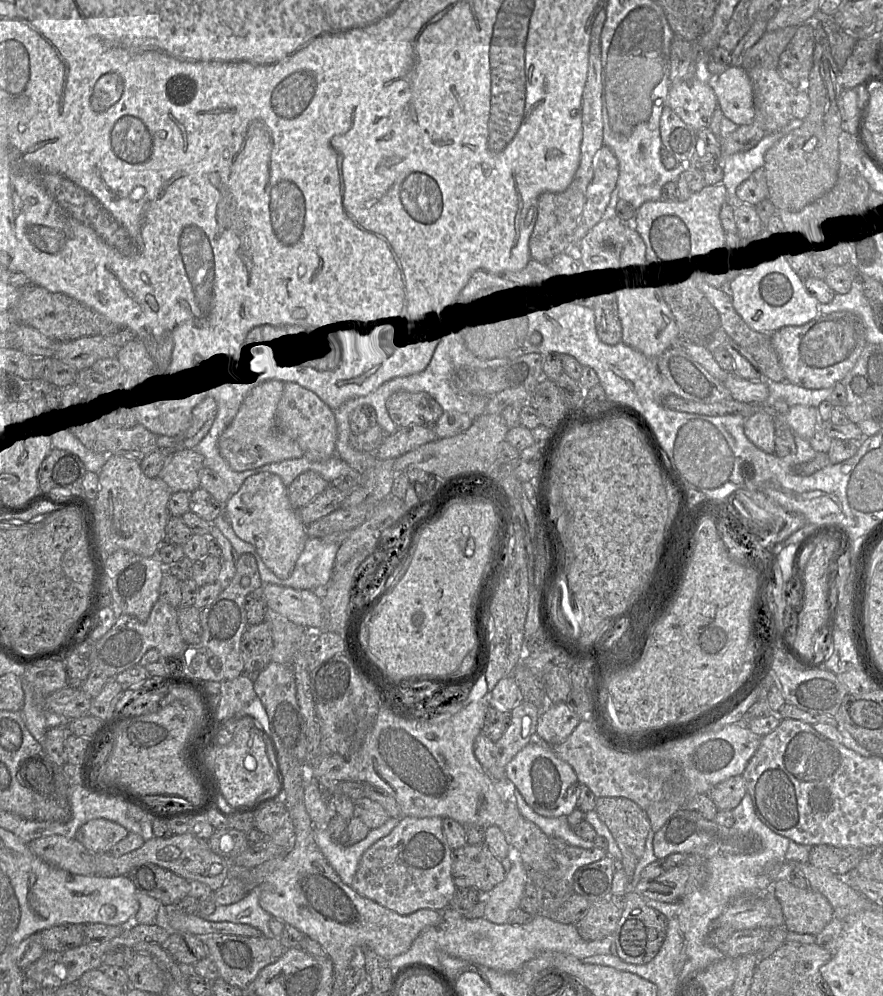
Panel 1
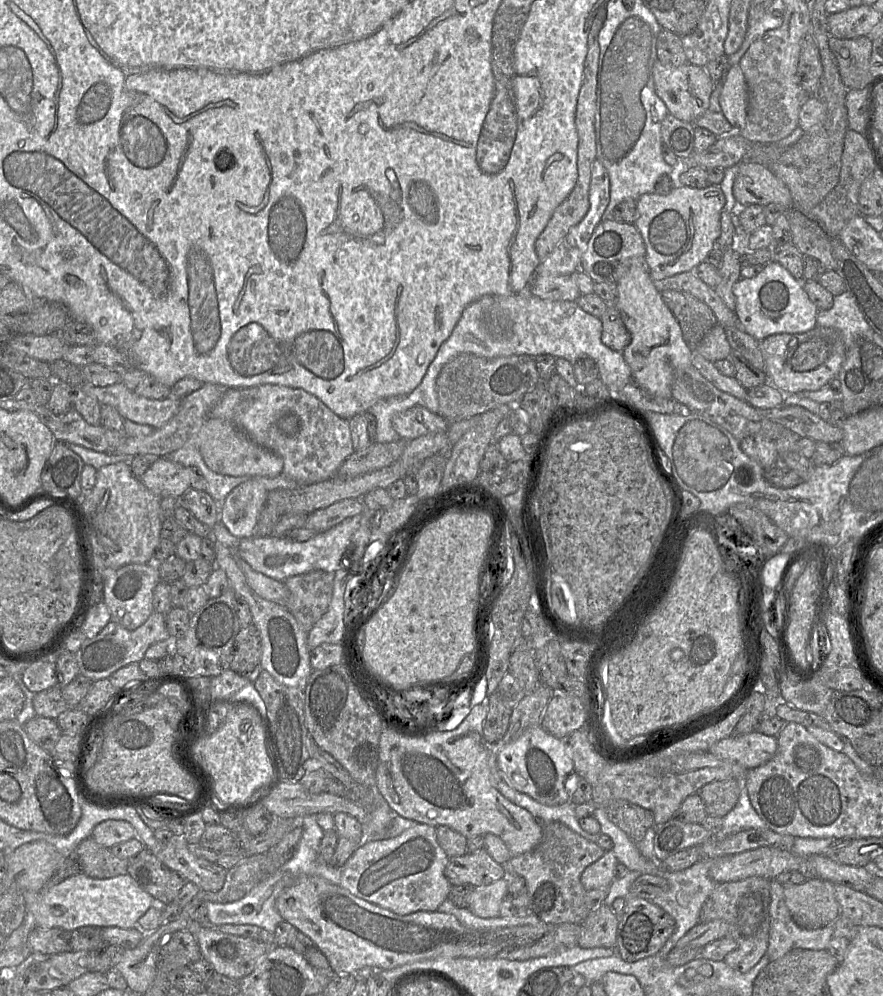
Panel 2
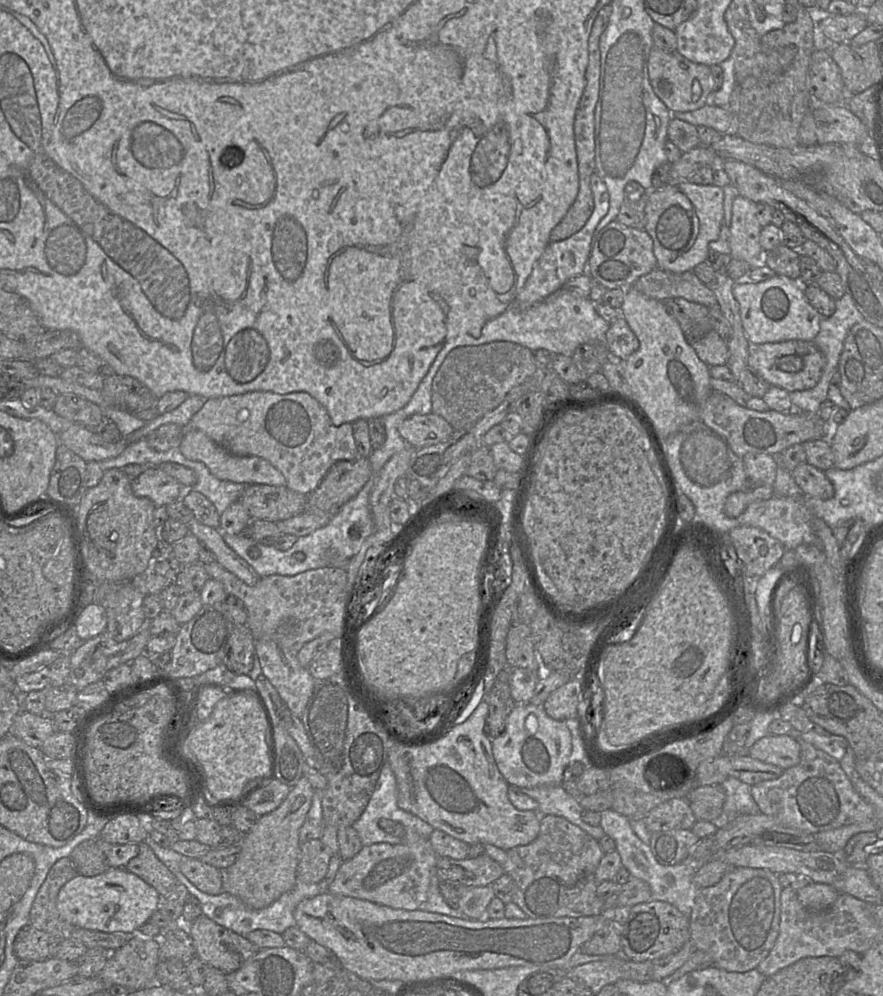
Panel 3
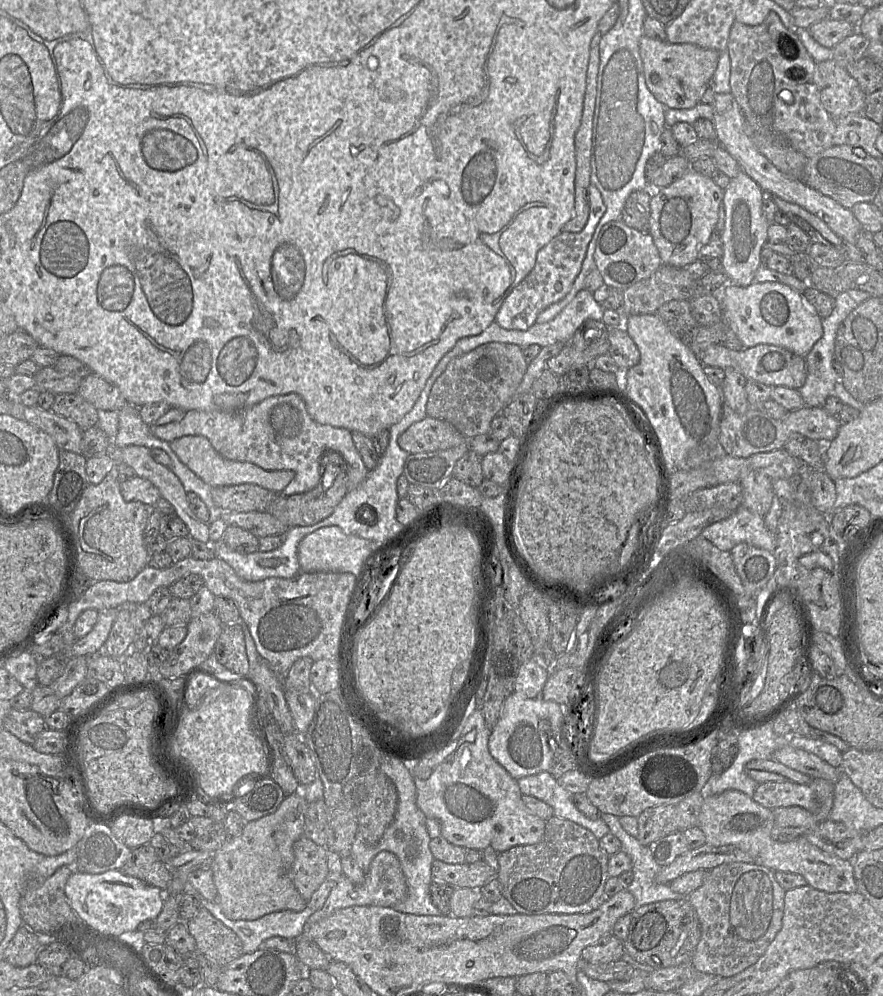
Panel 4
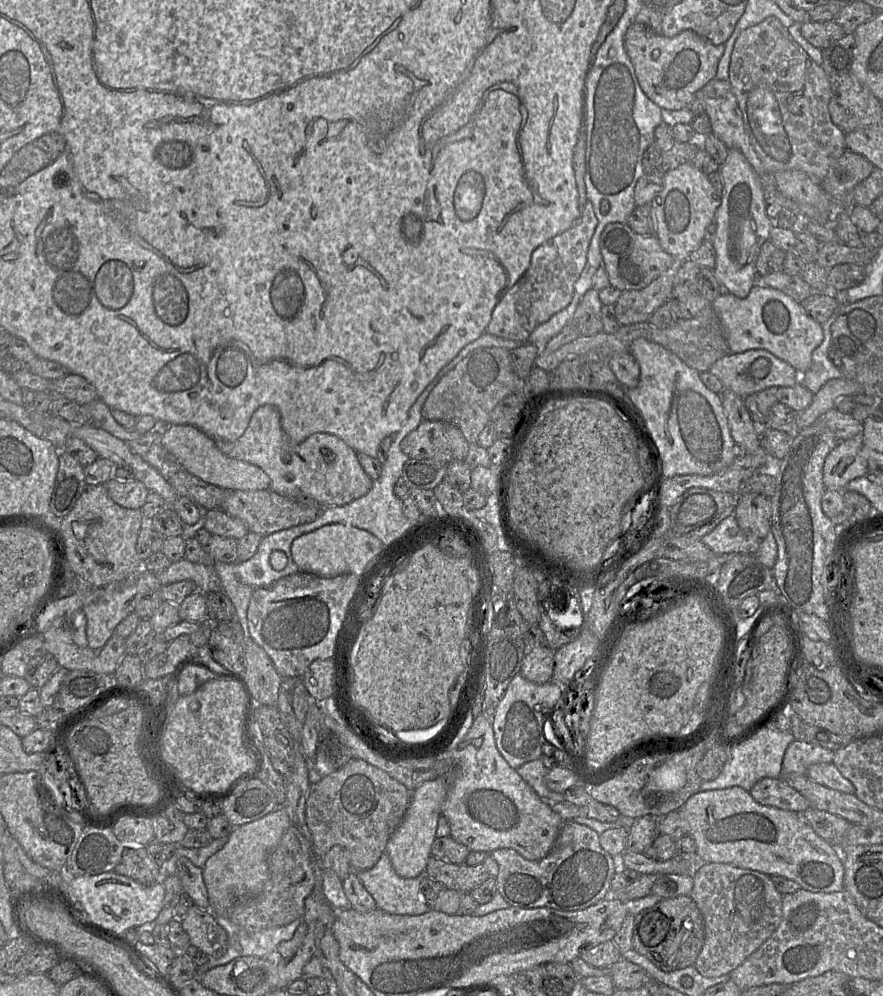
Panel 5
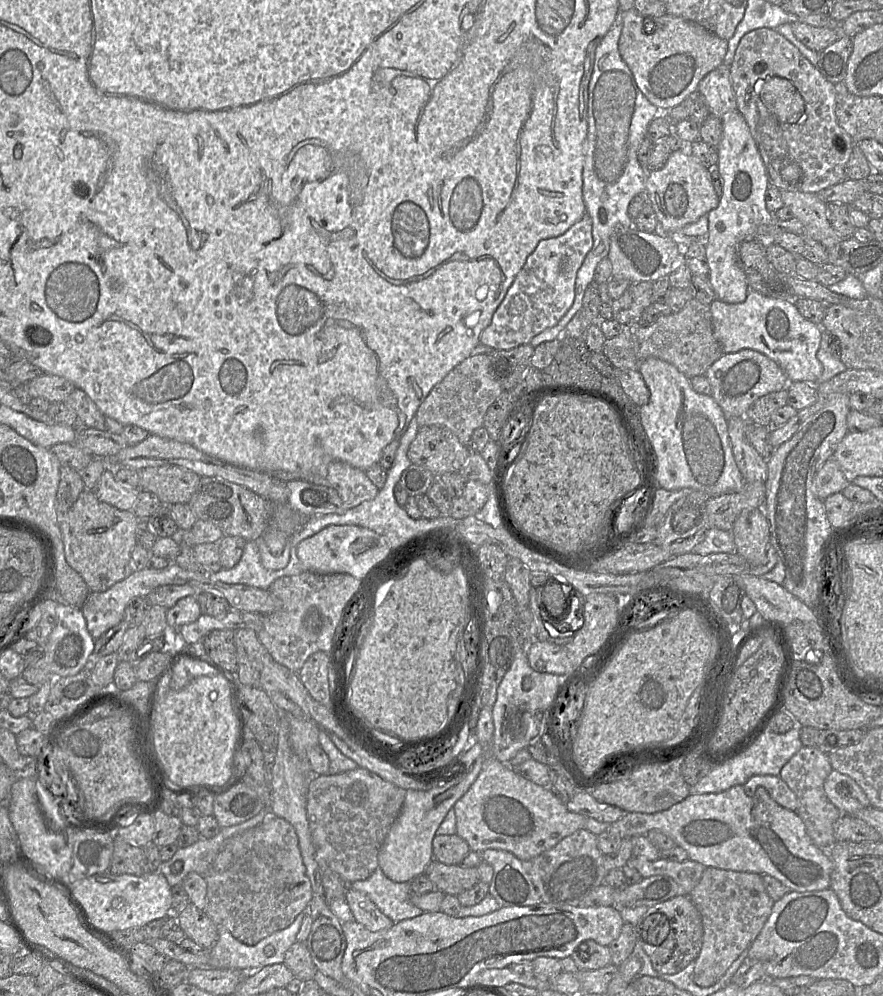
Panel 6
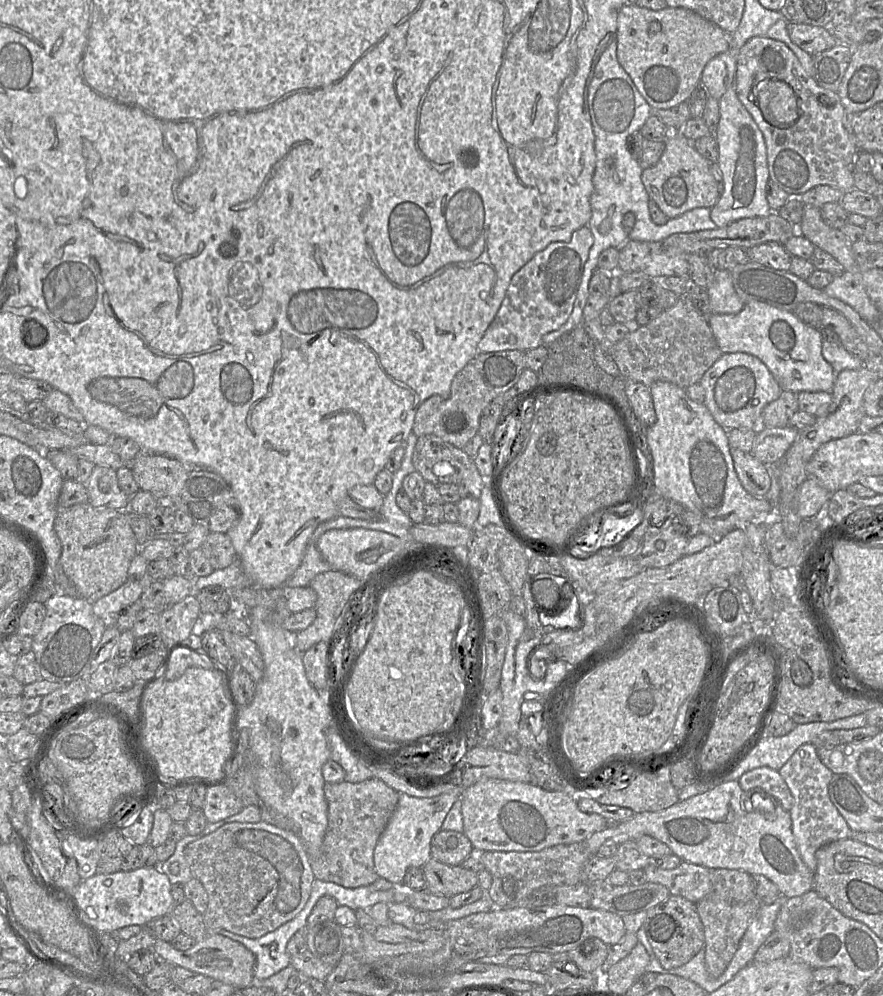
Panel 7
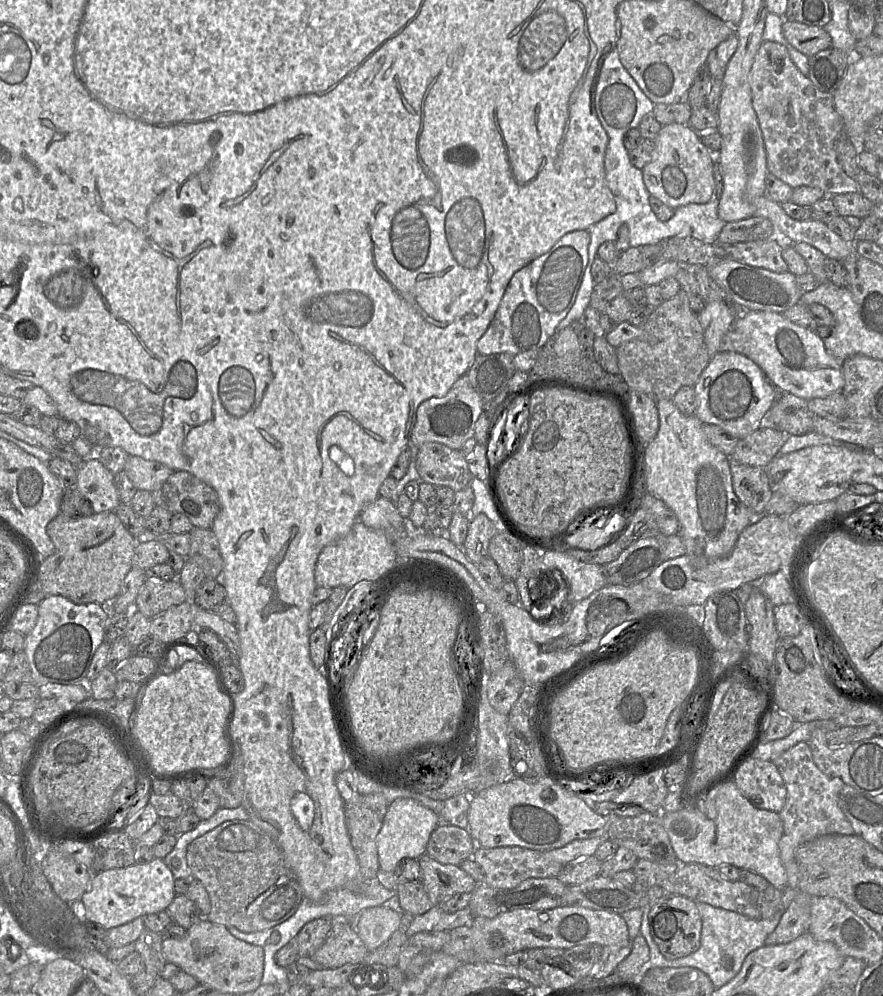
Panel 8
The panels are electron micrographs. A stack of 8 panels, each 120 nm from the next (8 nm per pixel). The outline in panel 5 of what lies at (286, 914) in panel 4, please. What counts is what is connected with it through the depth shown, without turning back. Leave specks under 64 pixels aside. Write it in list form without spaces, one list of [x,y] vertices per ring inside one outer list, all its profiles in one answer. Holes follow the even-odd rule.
[[[213,913],[217,923],[222,926],[228,936],[226,953],[219,958],[209,956],[209,961],[197,968],[197,979],[200,975],[217,966],[225,965],[230,961],[245,957],[275,957],[279,943],[292,939],[296,929],[303,923],[303,917],[298,918],[288,925],[248,933],[229,919]]]

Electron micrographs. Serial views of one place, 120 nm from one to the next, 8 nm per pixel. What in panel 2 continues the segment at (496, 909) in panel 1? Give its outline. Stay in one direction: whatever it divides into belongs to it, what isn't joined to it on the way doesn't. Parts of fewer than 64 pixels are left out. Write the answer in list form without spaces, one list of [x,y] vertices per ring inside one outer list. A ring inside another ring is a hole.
[[[502,878],[488,886],[475,887],[468,909],[481,918],[496,918],[500,915],[500,905],[505,899],[507,881]]]

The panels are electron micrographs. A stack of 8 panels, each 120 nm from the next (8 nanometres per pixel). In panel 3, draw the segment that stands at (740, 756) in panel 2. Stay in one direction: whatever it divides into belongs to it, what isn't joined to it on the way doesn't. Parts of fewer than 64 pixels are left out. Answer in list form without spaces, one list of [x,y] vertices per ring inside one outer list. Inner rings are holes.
[[[795,733],[793,735],[767,735],[752,745],[748,756],[786,770],[799,763],[800,745]]]

